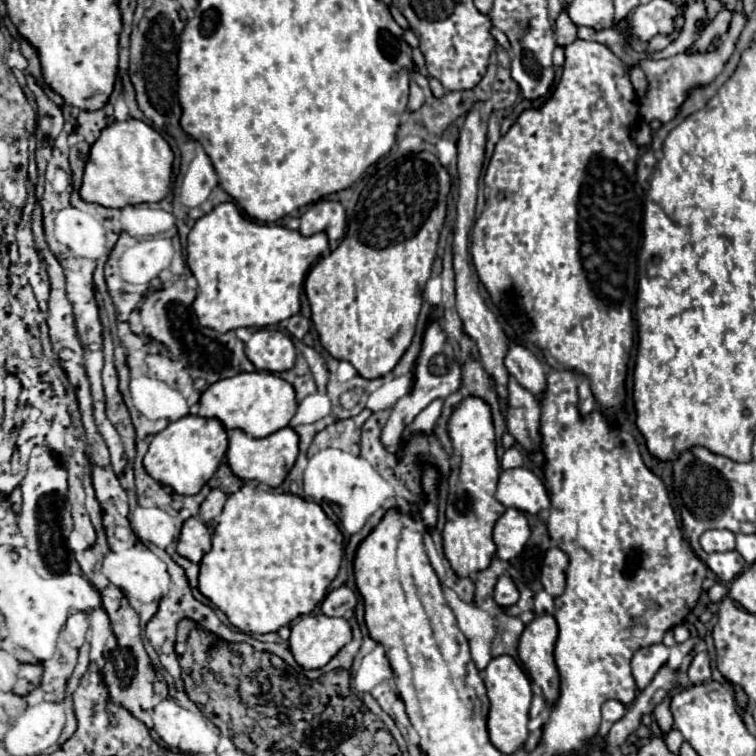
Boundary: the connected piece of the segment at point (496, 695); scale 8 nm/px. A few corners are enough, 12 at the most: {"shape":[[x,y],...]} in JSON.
{"shape":[[509,655],[483,671],[487,731],[505,755],[529,731],[531,683]]}

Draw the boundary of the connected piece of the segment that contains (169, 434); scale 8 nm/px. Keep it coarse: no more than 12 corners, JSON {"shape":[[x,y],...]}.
{"shape":[[187,415],[149,445],[145,471],[195,495],[227,451],[217,419]]}

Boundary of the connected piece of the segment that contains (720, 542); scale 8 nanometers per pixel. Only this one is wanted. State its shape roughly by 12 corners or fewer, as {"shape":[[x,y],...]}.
{"shape":[[727,529],[701,535],[703,549],[731,551],[735,535]]}

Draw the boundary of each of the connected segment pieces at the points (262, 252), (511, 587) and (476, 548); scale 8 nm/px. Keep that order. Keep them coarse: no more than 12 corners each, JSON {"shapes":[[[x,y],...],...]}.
{"shapes":[[[197,219],[193,311],[227,333],[299,313],[327,235],[247,219]],[[509,575],[495,585],[495,603],[501,607],[517,603],[519,591]],[[491,411],[449,419],[443,549],[457,577],[491,565],[499,459]]]}

